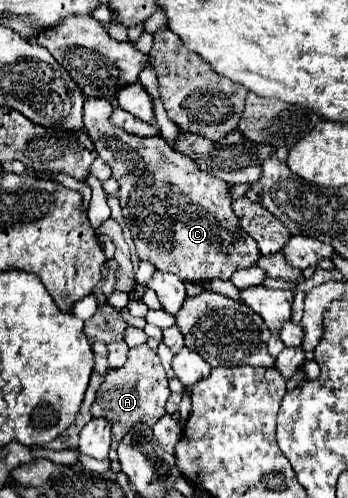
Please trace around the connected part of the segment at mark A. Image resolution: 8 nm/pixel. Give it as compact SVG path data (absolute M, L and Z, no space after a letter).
M144 343L140 347L130 349L128 361L120 369L110 369L106 373L104 383L96 393L96 401L92 405L94 417L106 417L112 423L112 449L116 451L120 439L128 433L128 429L136 427L136 423L148 419L148 427L152 427L160 417L166 415L166 403L170 397L166 371L156 357L156 353Z

